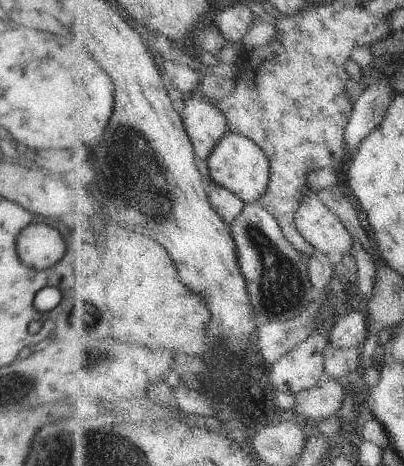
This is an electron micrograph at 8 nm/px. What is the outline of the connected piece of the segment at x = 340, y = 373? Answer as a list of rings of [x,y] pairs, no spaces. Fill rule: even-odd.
[[[331,342],[326,353],[326,378],[331,377],[346,382],[349,375],[353,375],[355,371],[362,371],[360,366],[363,352],[364,348],[359,346],[341,348]]]

